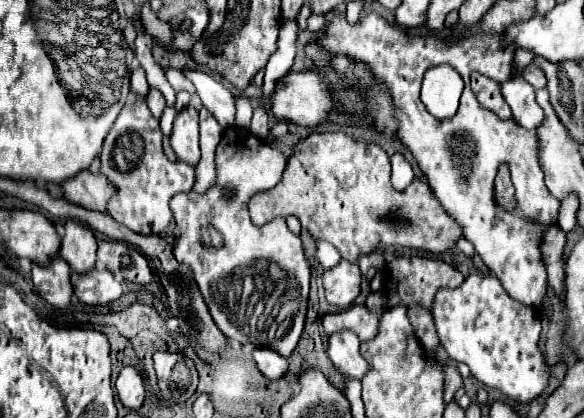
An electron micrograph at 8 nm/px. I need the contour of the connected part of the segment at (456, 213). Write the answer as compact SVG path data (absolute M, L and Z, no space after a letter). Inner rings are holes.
M339 12L323 30L319 38L305 46L305 58L325 82L335 100L333 114L345 114L351 124L367 124L373 128L373 114L365 110L365 96L361 90L349 90L341 82L341 74L333 70L331 58L345 54L357 62L369 66L373 78L381 82L389 94L393 94L397 116L397 138L411 152L415 164L427 176L427 182L441 202L445 212L455 218L469 242L473 242L477 254L491 270L491 274L505 286L505 292L535 310L543 308L543 296L547 292L547 274L541 262L541 234L545 226L555 224L559 200L553 198L545 186L543 170L537 156L537 134L519 126L513 118L501 120L493 112L479 106L475 94L469 88L469 74L481 72L498 83L511 78L511 62L515 48L501 48L501 36L469 36L459 44L445 44L437 36L417 36L391 26L379 14L367 14L357 24L349 24L345 14ZM431 64L449 64L465 80L461 106L451 120L433 118L425 104L419 100L423 74ZM501 164L509 166L511 182L517 190L517 210L507 214L493 200L493 178ZM527 220L535 220L535 224Z

